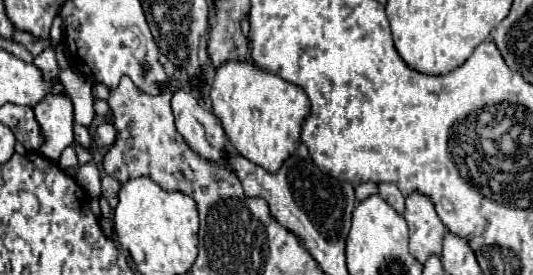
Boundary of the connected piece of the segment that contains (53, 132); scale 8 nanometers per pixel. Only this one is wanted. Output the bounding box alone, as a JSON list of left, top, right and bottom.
[33,95,73,161]

